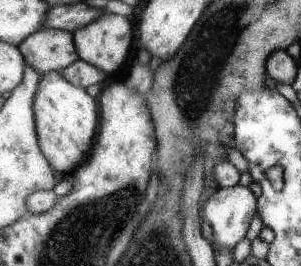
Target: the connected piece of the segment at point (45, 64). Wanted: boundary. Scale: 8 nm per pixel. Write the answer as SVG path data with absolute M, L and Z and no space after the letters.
M40 29L17 44L26 64L43 77L48 72L62 71L79 59L74 34L62 29Z

